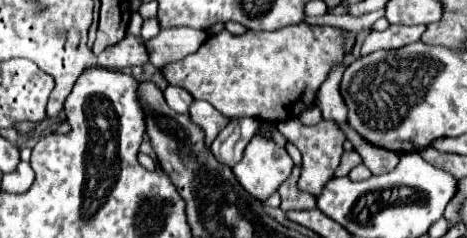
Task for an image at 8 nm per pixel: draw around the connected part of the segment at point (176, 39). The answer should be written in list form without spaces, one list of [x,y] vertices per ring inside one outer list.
[[[169,28],[161,30],[153,40],[145,42],[149,50],[149,62],[160,71],[165,64],[185,58],[187,54],[195,52],[207,38],[205,32],[193,28]]]

